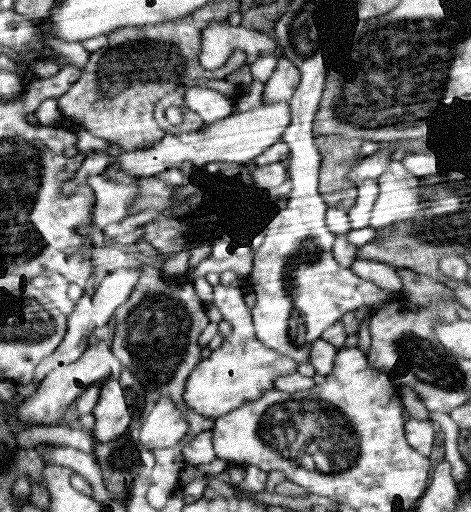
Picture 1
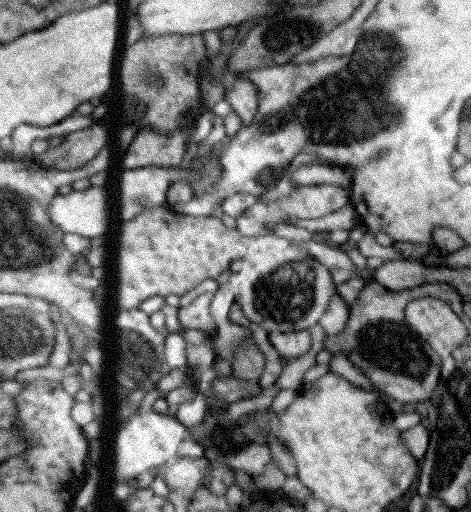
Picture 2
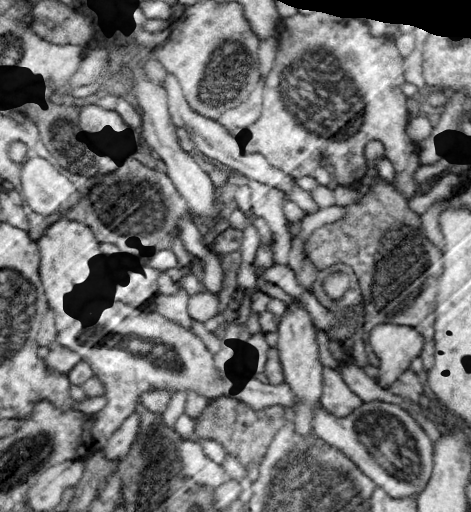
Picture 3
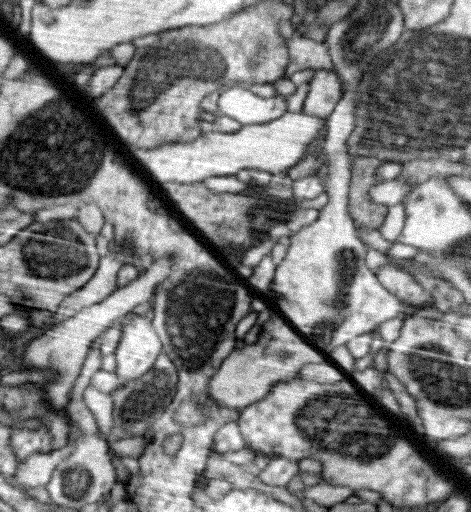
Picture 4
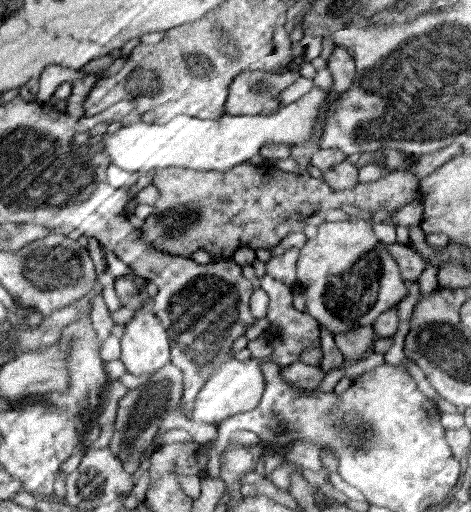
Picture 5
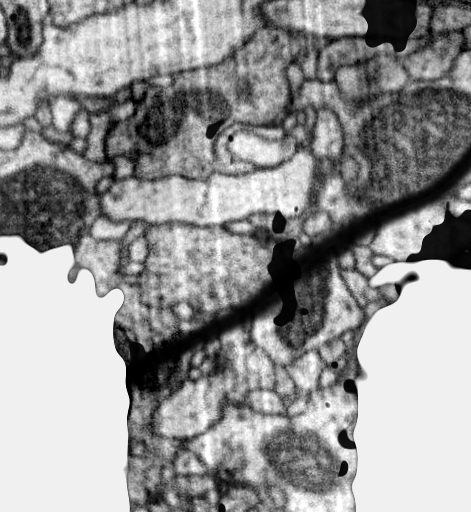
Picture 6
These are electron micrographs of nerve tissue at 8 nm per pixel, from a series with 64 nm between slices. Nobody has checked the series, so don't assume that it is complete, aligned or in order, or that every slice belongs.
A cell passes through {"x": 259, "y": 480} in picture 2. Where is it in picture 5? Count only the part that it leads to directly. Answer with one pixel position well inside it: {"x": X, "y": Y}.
{"x": 316, "y": 479}

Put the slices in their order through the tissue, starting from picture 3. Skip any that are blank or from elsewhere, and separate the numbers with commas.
3, 1, 4, 6, 5, 2

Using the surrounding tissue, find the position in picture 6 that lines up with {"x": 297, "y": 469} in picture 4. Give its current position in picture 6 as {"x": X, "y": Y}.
{"x": 257, "y": 501}

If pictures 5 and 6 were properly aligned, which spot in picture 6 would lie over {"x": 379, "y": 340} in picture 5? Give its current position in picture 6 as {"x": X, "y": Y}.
{"x": 326, "y": 363}

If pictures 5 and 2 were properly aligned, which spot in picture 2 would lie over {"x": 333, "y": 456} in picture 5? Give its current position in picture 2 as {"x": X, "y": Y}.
{"x": 286, "y": 465}

